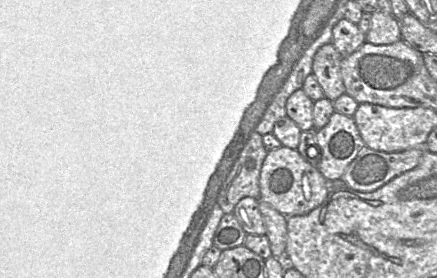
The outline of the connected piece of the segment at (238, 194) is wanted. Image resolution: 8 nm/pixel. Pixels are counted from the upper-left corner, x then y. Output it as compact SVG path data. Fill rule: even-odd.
M255 132L220 194L218 203L225 214L233 213L236 204L244 197L259 199L260 172L268 152L263 136Z

